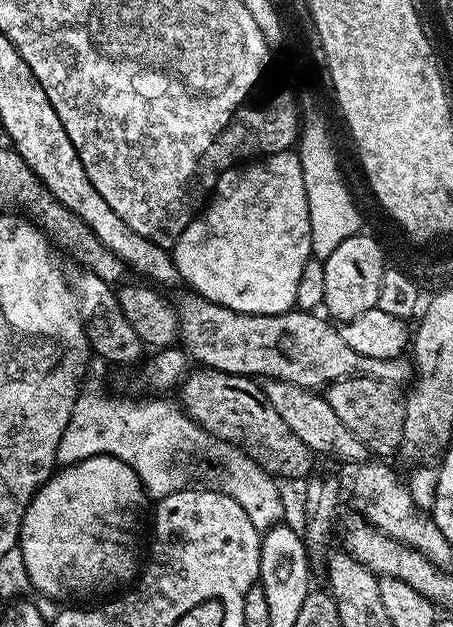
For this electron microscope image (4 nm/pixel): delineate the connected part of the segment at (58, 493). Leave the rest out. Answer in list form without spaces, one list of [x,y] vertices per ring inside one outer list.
[[[96,454],[62,465],[37,489],[23,516],[19,549],[23,564],[27,564],[30,587],[49,598],[73,598],[76,594],[101,594],[116,586],[128,587],[139,574],[137,529],[141,526],[145,500],[145,486],[137,473],[114,454]]]

